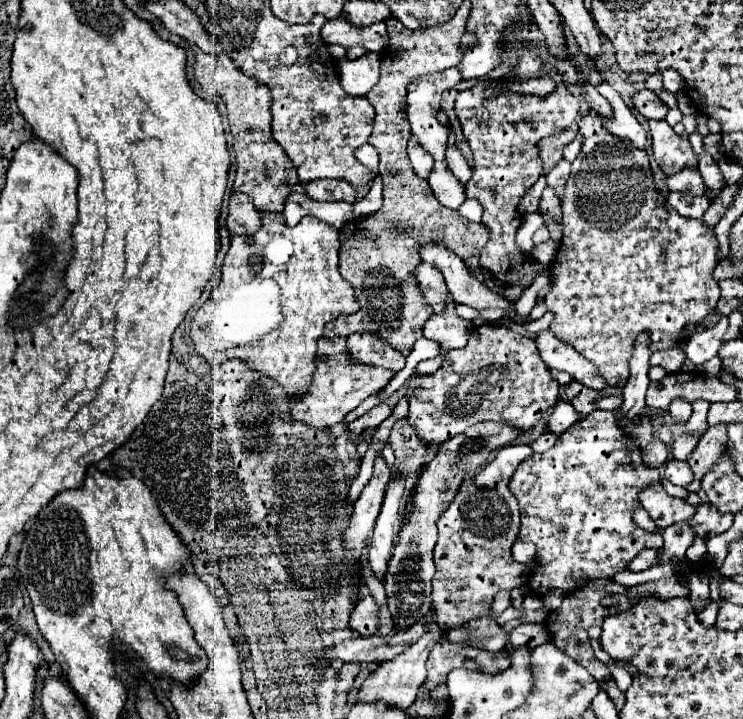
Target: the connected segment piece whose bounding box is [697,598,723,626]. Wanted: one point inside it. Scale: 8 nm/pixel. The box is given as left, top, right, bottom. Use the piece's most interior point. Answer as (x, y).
(707, 617)

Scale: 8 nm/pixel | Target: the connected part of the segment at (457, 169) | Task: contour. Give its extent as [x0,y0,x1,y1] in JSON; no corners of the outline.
[445,148,471,184]

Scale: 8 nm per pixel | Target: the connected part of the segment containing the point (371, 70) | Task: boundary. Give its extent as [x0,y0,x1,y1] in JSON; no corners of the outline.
[339,52,380,96]

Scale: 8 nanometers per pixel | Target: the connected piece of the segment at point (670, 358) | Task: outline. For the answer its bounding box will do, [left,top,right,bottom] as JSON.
[651,348,685,372]

